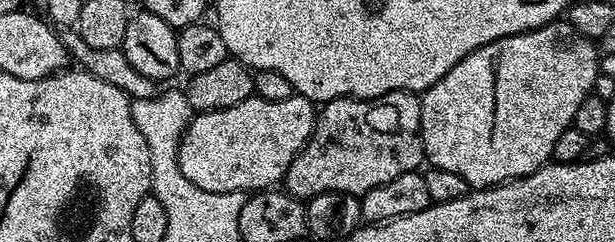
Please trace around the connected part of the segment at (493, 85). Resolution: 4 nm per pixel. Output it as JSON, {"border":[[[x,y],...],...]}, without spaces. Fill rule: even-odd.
{"border":[[[561,18],[530,32],[499,38],[467,54],[463,62],[451,66],[451,70],[420,97],[425,160],[432,167],[459,174],[459,178],[477,190],[529,176],[550,163],[559,134],[572,125],[575,110],[579,110],[583,98],[591,95],[598,73],[598,45],[586,36],[580,36]]]}

